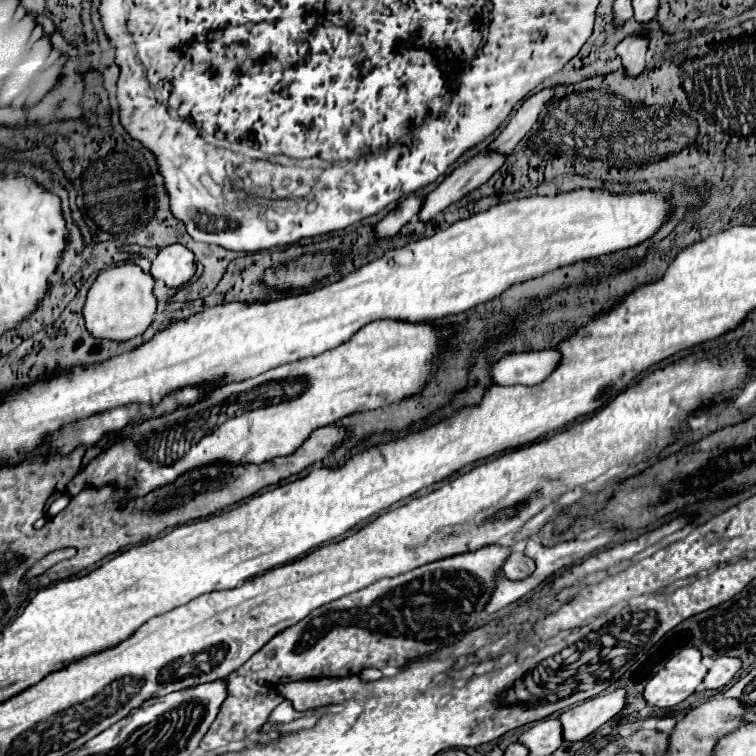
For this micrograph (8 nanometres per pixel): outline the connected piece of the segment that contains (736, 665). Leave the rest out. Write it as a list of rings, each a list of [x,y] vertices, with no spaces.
[[[718,657],[712,665],[712,669],[708,671],[708,675],[704,677],[704,687],[712,689],[712,691],[724,689],[734,679],[734,675],[740,671],[740,667],[742,667],[740,659]]]

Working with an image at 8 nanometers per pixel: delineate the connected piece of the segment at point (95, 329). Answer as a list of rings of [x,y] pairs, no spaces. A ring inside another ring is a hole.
[[[120,265],[102,271],[88,291],[84,305],[84,321],[88,331],[94,337],[114,341],[126,341],[142,335],[156,315],[158,301],[154,297],[154,283],[154,277],[150,273],[144,273],[138,265]]]

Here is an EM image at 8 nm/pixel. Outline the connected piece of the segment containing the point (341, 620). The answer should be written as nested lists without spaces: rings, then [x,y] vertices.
[[[486,545],[476,551],[444,557],[428,565],[422,565],[418,569],[412,569],[408,573],[402,573],[396,577],[384,577],[356,593],[350,593],[328,605],[322,605],[320,609],[314,609],[308,617],[280,631],[276,637],[272,637],[260,649],[260,653],[254,653],[240,669],[236,669],[236,673],[230,673],[226,677],[228,697],[222,703],[222,709],[216,721],[210,725],[208,733],[204,735],[200,747],[204,751],[214,751],[230,743],[238,743],[238,745],[252,743],[252,739],[264,725],[264,719],[268,719],[270,711],[282,703],[282,695],[276,689],[272,689],[272,685],[298,681],[298,679],[314,679],[314,677],[358,675],[364,669],[382,669],[386,665],[402,669],[418,661],[420,657],[432,655],[434,651],[446,649],[448,645],[452,647],[454,643],[464,639],[464,629],[468,635],[478,627],[480,615],[496,589],[496,579],[502,573],[504,561],[510,557],[510,553],[512,553],[512,547]]]

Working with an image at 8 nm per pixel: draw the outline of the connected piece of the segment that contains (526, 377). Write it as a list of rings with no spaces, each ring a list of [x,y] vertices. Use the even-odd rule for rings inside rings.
[[[530,351],[512,353],[500,359],[492,369],[492,379],[500,385],[540,385],[560,365],[558,351]]]

